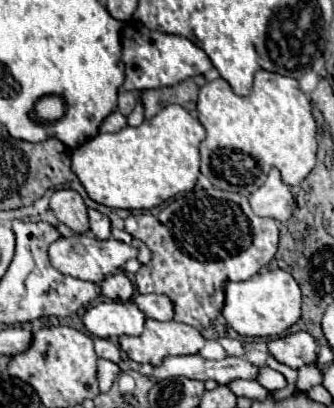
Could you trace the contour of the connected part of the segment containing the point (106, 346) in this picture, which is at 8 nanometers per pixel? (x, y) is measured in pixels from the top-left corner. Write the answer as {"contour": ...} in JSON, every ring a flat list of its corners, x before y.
{"contour":[[95,337,93,340,95,352,98,357,110,360,116,364,119,363,121,357,120,348,117,345,108,341,108,339]]}

